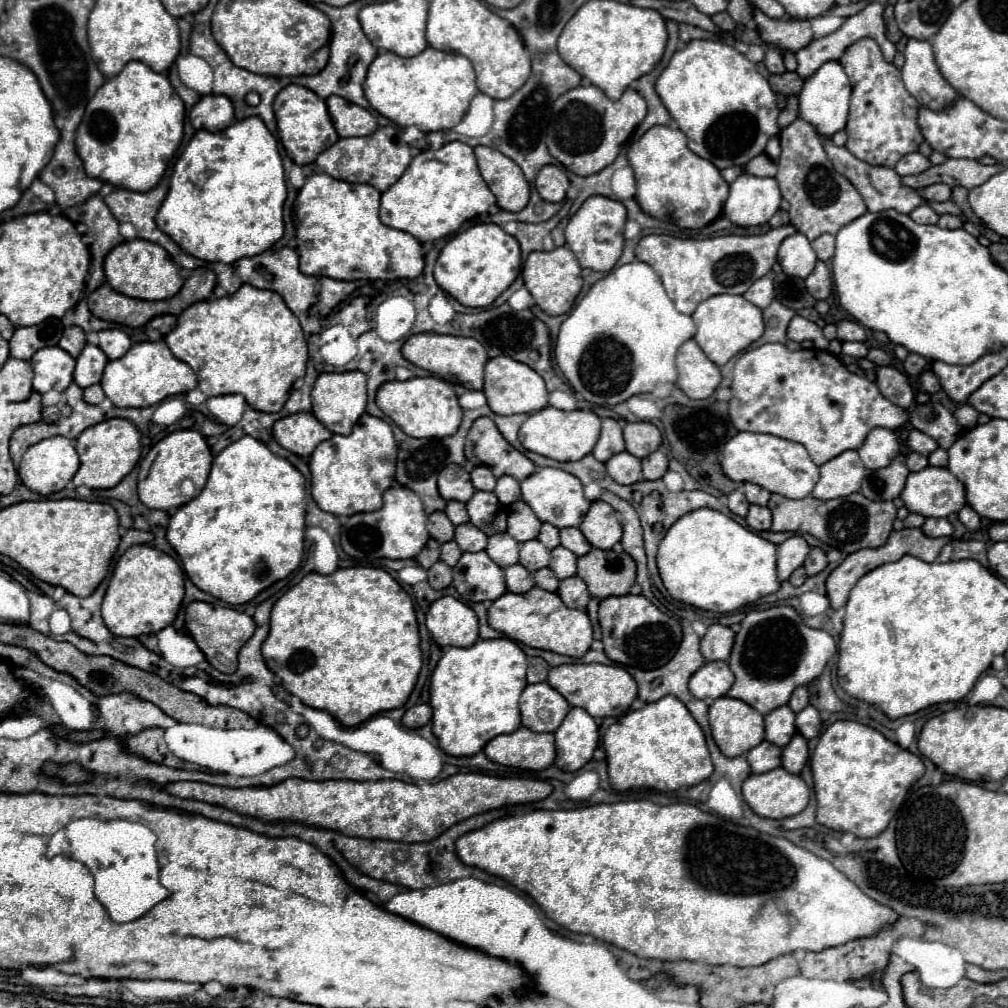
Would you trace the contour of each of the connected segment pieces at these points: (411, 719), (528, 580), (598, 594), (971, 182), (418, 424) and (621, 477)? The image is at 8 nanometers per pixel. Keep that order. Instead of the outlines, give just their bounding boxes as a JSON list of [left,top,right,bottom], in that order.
[[402,705,432,729],[504,565,534,593],[578,549,636,599],[902,159,1006,191],[376,377,462,437],[606,451,642,485]]

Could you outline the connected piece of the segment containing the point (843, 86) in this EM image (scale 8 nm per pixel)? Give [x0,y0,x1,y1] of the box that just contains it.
[798,61,850,139]

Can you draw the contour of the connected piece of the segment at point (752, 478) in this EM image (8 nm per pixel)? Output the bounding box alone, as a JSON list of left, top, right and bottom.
[722,433,818,499]

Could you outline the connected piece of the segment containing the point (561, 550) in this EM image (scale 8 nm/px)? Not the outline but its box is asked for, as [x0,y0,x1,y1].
[550,545,576,579]

